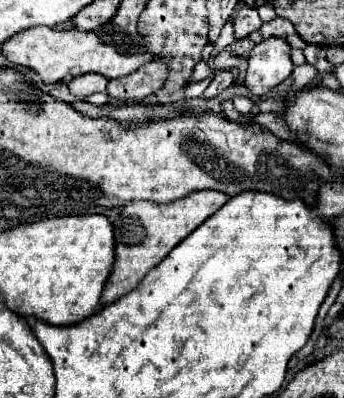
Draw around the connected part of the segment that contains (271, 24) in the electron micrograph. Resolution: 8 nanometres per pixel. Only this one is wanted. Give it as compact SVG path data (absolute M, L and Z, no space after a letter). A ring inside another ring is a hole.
M275 17L273 21L267 21L259 27L259 33L263 39L275 35L275 37L283 37L285 41L289 41L289 45L293 49L303 49L305 47L305 41L301 41L301 37L297 35L295 27L291 25L291 21L285 21L283 17Z

